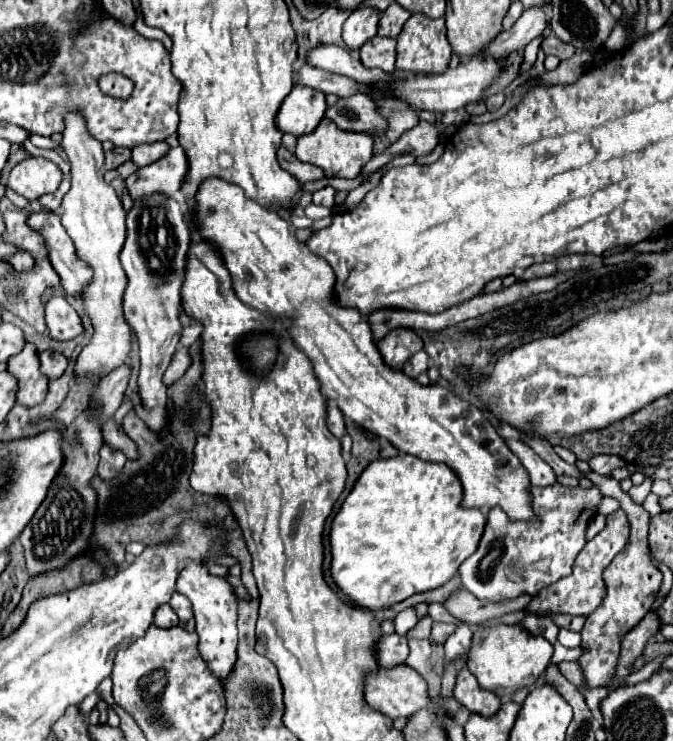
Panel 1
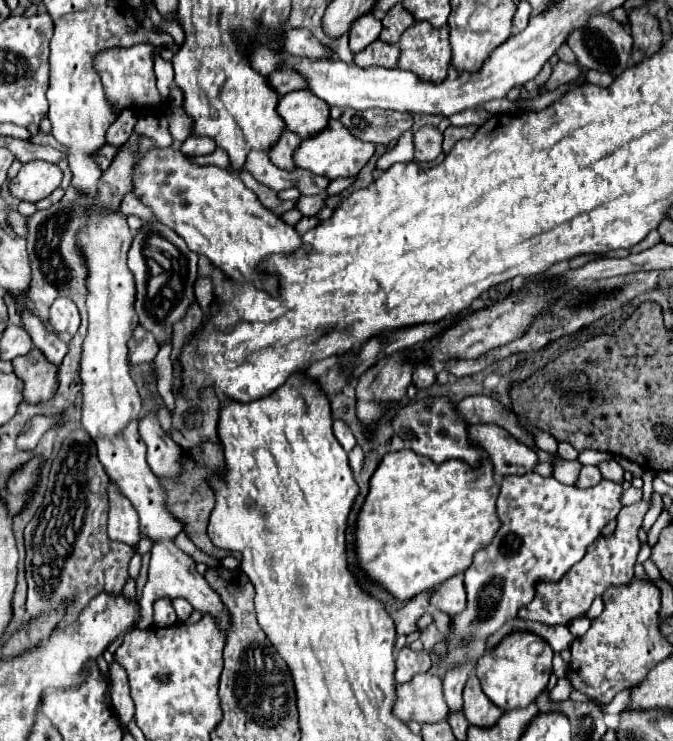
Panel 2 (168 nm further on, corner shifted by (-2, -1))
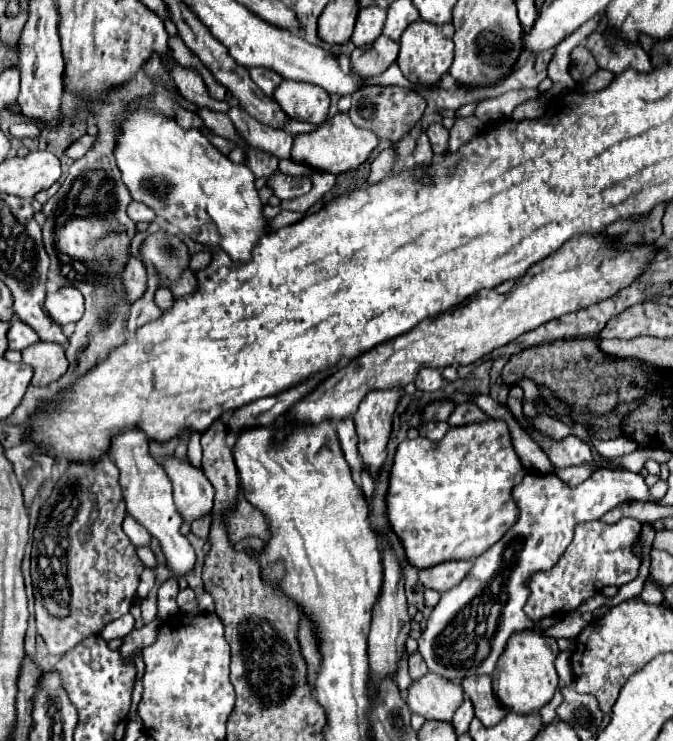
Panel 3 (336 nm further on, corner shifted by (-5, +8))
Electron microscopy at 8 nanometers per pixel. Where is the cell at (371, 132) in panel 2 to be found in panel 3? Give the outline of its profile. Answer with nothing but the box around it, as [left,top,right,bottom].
[348,85,426,143]

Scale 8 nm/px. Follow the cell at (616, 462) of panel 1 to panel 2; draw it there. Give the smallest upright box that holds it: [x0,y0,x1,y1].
[575,466,601,488]

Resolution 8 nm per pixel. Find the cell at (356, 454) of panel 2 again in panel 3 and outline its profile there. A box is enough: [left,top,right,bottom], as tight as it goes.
[361,467,374,499]

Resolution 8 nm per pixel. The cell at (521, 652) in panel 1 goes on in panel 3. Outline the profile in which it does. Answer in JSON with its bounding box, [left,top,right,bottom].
[492,631,558,711]

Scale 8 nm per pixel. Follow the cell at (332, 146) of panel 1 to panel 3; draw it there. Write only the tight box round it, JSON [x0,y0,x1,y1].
[292,113,378,175]

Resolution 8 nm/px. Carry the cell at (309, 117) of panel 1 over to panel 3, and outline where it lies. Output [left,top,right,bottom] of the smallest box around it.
[274,81,330,123]

